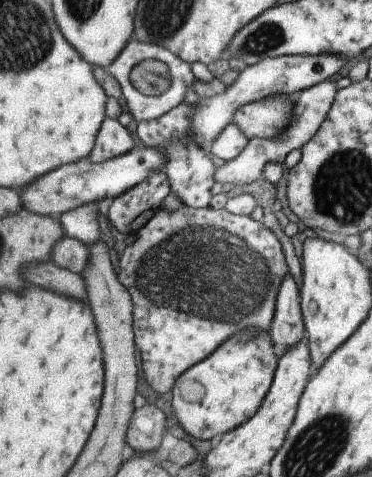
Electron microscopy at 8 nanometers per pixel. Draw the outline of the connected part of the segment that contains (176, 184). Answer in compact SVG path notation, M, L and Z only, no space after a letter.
M200 97L192 105L183 101L162 117L139 122L136 128L137 137L144 146L161 152L165 151L167 162L163 170L170 183L170 193L175 193L184 204L191 208L205 208L210 205L212 187L216 183L214 175L216 175L216 169L219 168L210 156L211 148L197 144L190 133L193 118L197 115L198 103L200 103Z

